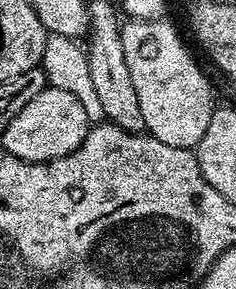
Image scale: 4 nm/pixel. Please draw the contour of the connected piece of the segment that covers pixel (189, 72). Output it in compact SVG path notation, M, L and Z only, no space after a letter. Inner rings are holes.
M129 20L121 27L121 39L145 130L163 140L163 144L184 150L196 148L203 140L203 132L207 132L207 124L211 124L215 109L213 90L176 28L169 20Z

